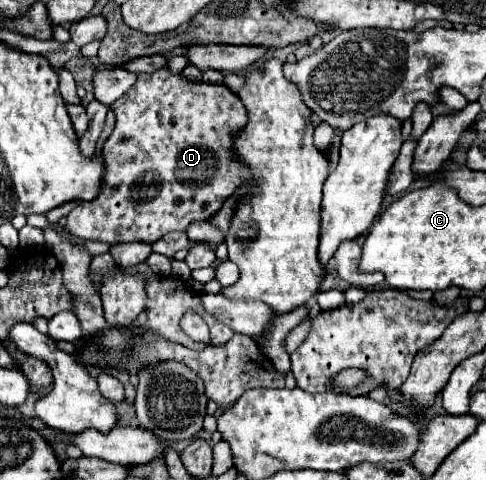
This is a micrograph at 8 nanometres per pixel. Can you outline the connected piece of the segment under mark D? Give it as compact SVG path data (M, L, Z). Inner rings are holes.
M159 70L159 72L153 72L151 76L147 74L139 74L137 76L137 82L121 96L117 98L113 104L111 104L111 110L115 112L115 118L117 118L117 124L113 128L113 134L107 138L105 146L103 146L103 160L105 160L105 186L99 194L99 198L91 200L91 202L83 202L83 204L77 204L69 216L67 216L67 232L77 236L77 238L83 238L83 240L101 240L101 242L107 242L107 244L121 244L121 242L147 242L147 244L153 244L157 242L159 238L163 238L167 232L185 232L185 228L191 224L191 222L197 222L201 220L201 214L215 214L219 208L221 208L221 202L225 202L231 194L233 194L233 188L239 184L235 182L235 178L243 178L247 174L247 166L241 166L237 164L233 158L231 158L231 142L229 142L229 136L241 128L241 124L247 122L245 118L245 106L243 102L239 100L239 96L235 92L231 92L227 86L223 84L207 84L207 82L195 82L195 84L189 84L181 78L181 74L171 74L167 70Z

